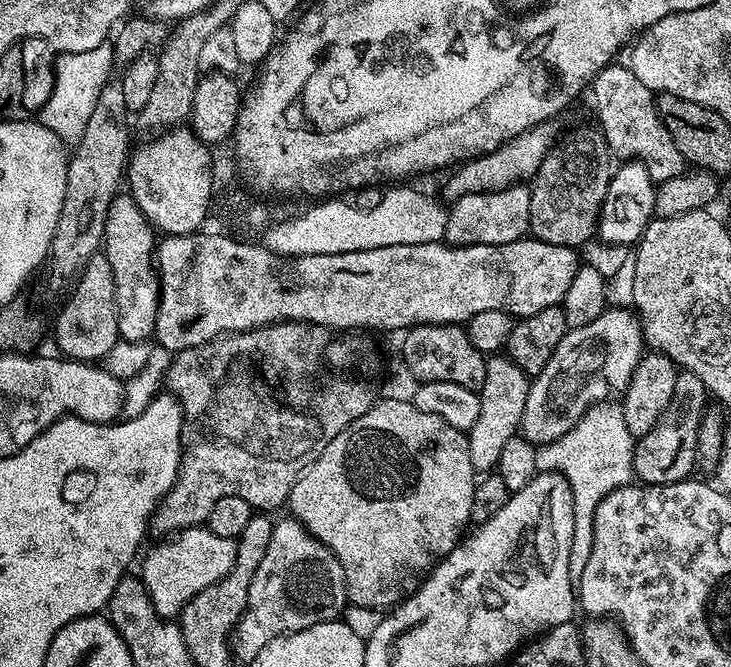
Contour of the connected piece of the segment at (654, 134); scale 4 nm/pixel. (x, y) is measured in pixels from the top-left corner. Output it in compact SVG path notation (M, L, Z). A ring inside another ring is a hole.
M620 62L607 64L597 76L592 79L590 93L592 92L592 104L596 107L598 127L604 133L604 140L608 143L609 153L613 157L621 156L624 160L637 160L648 171L647 179L652 182L669 180L675 176L683 176L686 171L686 161L674 146L674 138L670 138L670 130L662 122L660 115L656 113L656 96L642 83L638 74L634 74L631 67L620 65Z

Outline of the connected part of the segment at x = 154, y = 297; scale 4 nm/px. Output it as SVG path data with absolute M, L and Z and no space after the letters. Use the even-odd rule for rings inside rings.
M120 194L108 206L104 223L102 251L114 273L114 306L121 340L148 342L156 330L156 314L160 301L160 281L154 271L154 253L158 233L138 210L131 195Z

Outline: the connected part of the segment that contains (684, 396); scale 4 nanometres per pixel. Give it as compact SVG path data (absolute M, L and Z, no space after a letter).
M677 371L674 378L672 401L645 436L632 446L632 474L641 485L673 484L693 475L692 467L698 464L696 438L700 429L702 410L709 407L710 393L698 374Z

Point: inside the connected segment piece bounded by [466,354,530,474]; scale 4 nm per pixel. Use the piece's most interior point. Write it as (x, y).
(503, 396)

